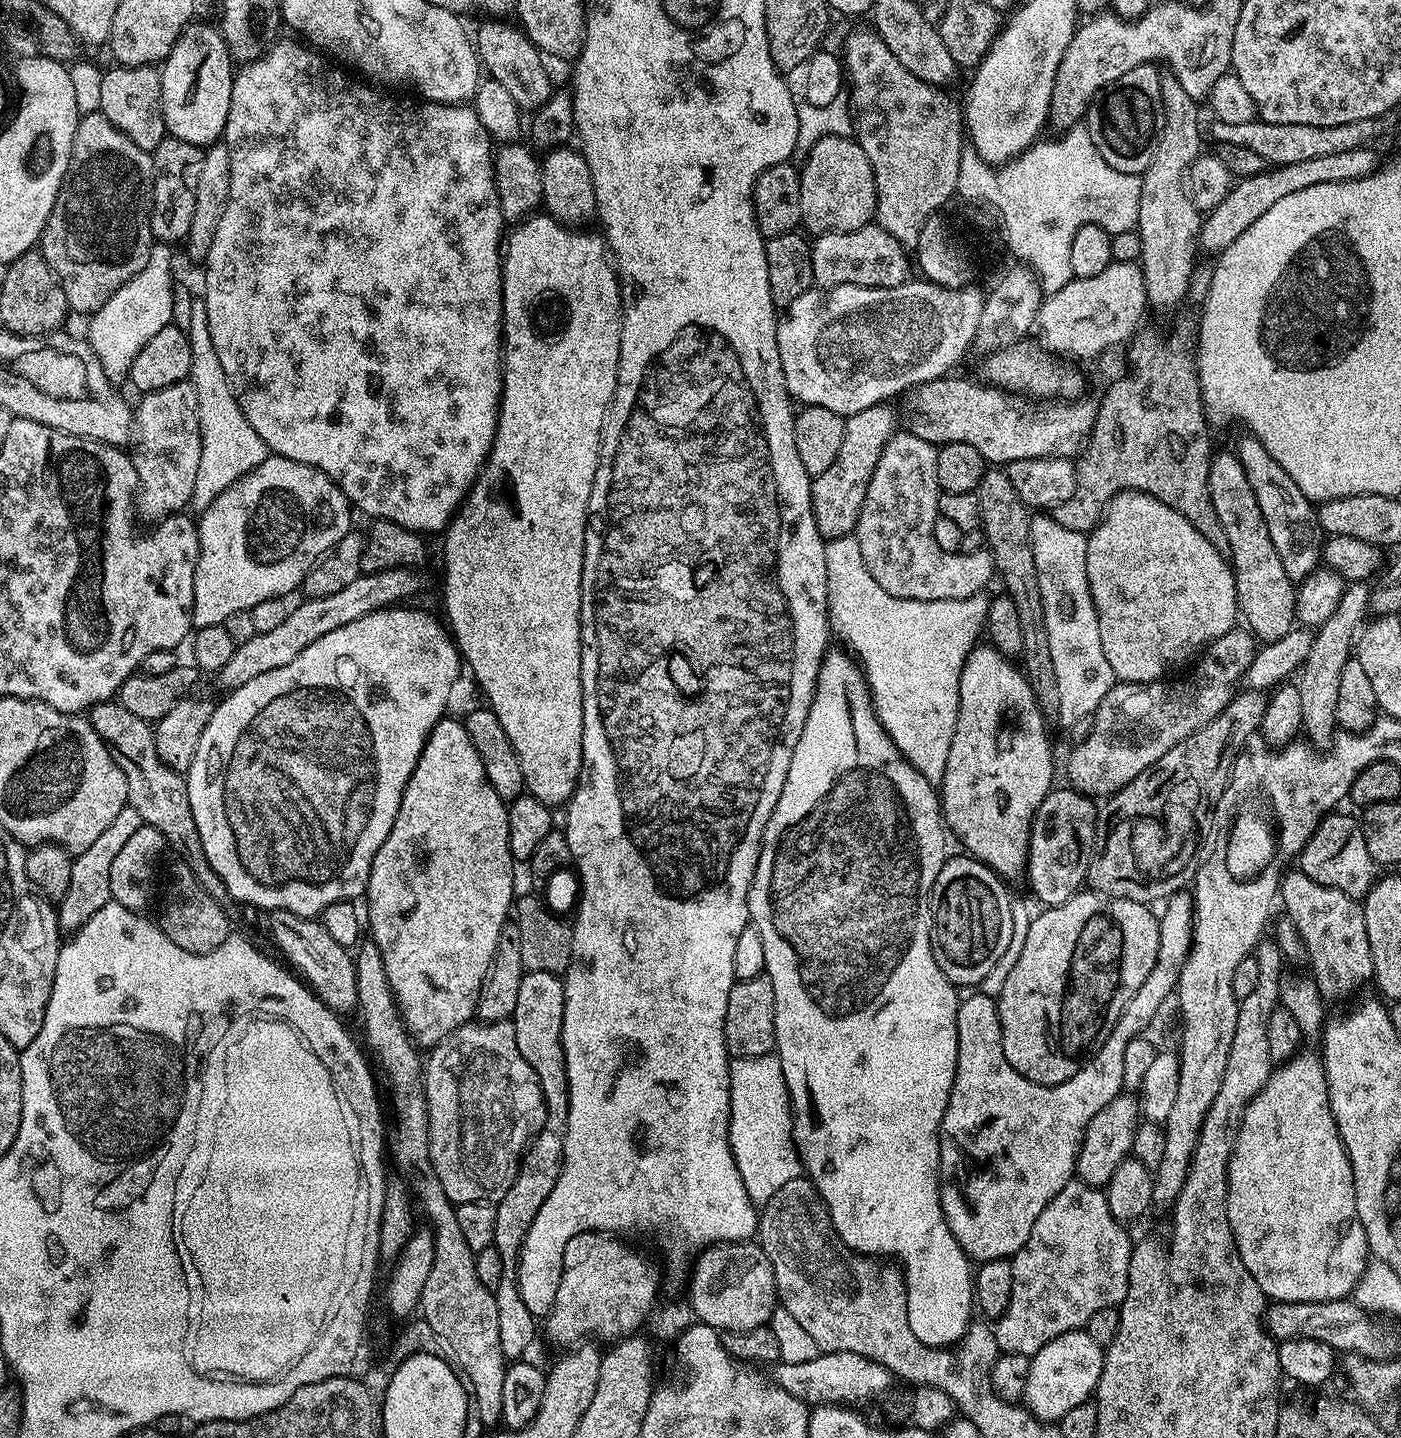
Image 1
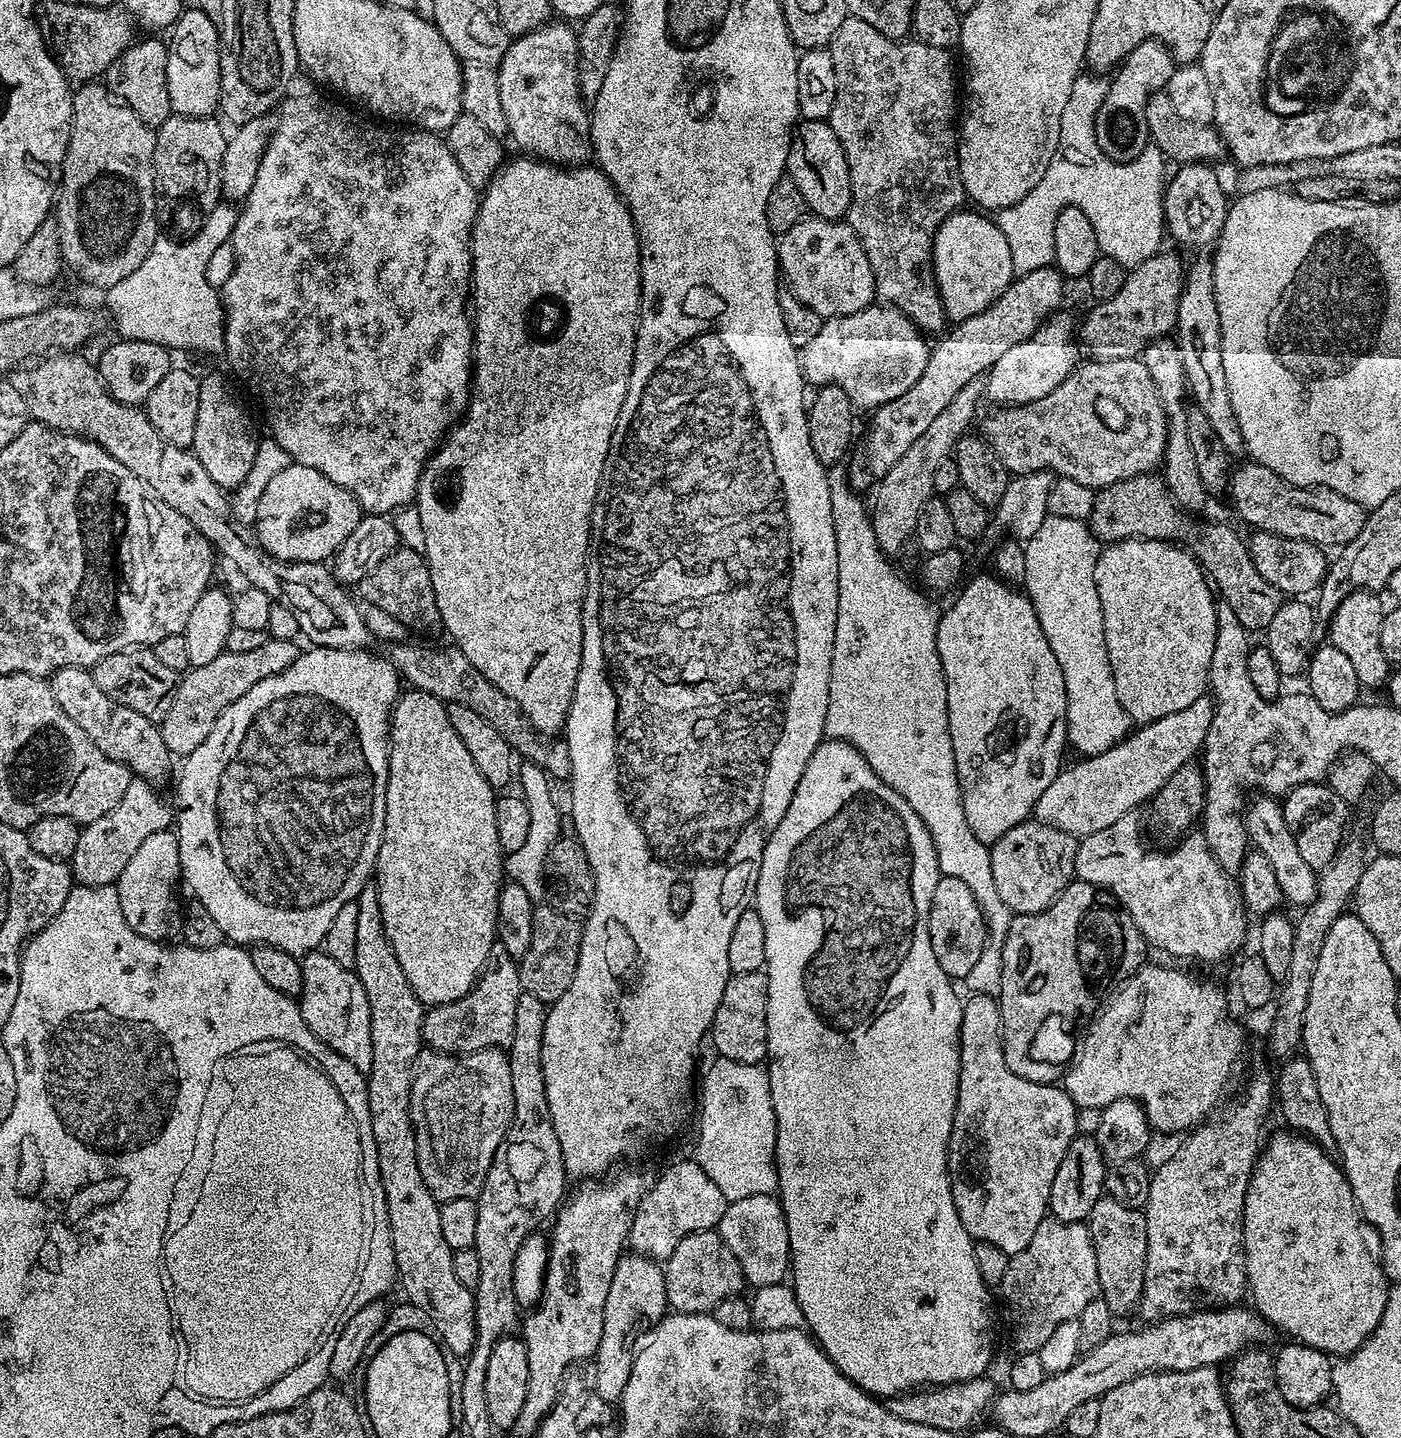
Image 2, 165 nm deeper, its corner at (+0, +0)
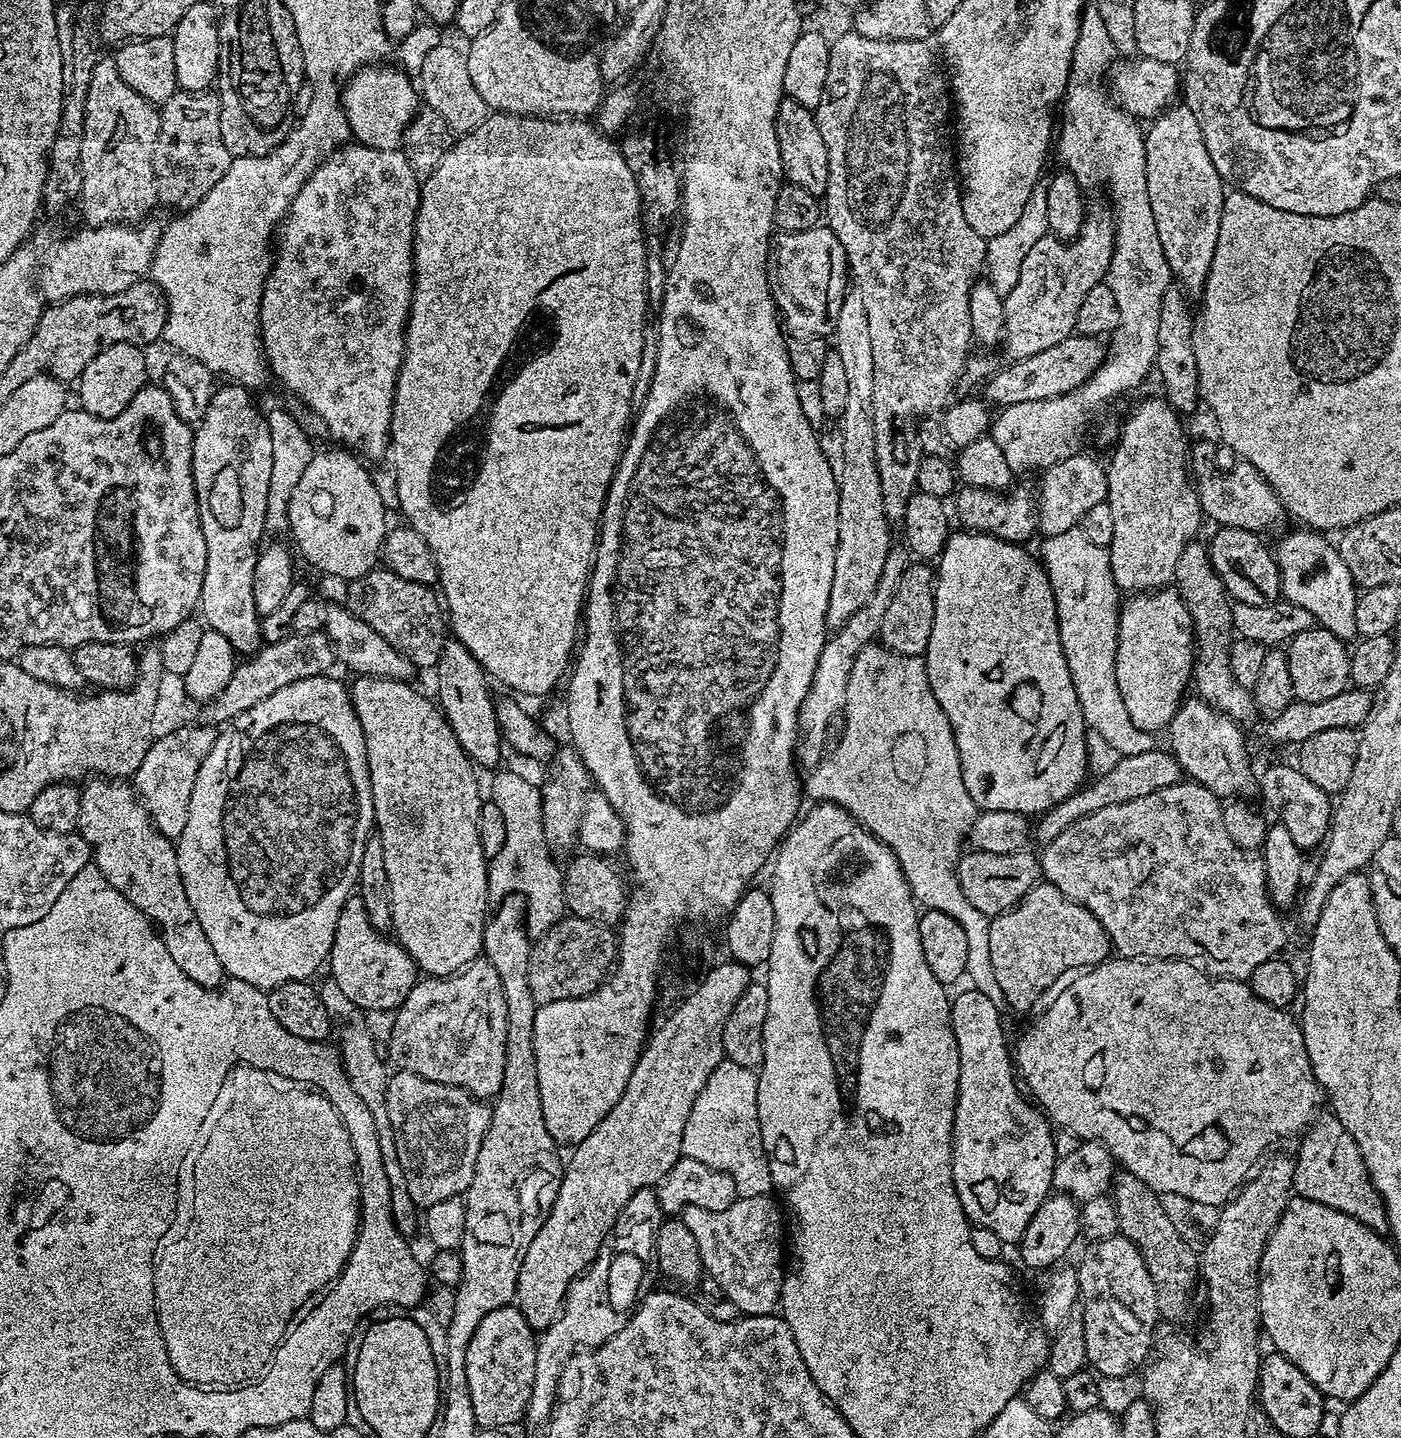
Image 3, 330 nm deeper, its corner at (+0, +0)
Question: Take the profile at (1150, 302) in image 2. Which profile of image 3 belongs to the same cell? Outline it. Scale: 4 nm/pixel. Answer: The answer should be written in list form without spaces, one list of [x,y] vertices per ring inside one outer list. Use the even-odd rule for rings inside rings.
[[[1073,334],[1058,342],[1058,346],[1042,350],[1042,354],[1005,363],[1005,368],[992,381],[989,379],[983,385],[983,399],[989,405],[996,404],[995,407],[1001,409],[1014,406],[1018,402],[1042,402],[1046,398],[1066,394],[1082,386],[1100,369],[1106,359],[1106,351],[1104,352],[1100,344],[1103,343],[1095,336]]]

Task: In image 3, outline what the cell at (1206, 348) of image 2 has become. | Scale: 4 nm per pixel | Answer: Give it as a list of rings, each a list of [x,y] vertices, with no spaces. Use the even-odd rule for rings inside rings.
[[[1180,102],[1171,108],[1165,108],[1151,121],[1150,127],[1144,138],[1146,194],[1150,194],[1148,209],[1154,213],[1158,238],[1162,242],[1162,254],[1166,254],[1166,262],[1170,266],[1175,283],[1189,294],[1200,294],[1203,293],[1210,266],[1214,262],[1214,250],[1218,246],[1226,185],[1218,170],[1214,170],[1214,162],[1210,162],[1210,150],[1206,150],[1202,129],[1198,127],[1198,118],[1194,118],[1187,104]]]

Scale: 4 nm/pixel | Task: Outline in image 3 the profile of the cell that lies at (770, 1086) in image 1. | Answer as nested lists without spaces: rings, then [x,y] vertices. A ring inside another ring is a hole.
[[[729,1060],[714,1066],[714,1074],[706,1078],[706,1086],[702,1086],[702,1094],[698,1094],[694,1110],[690,1110],[690,1118],[686,1118],[680,1151],[694,1158],[694,1162],[702,1162],[702,1166],[730,1174],[737,1197],[767,1196],[773,1191],[758,1122],[758,1076],[753,1069]]]

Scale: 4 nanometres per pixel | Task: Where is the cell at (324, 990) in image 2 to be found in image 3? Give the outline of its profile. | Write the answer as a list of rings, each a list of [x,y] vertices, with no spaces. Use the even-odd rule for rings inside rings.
[[[354,1032],[343,1040],[340,1045],[341,1064],[347,1075],[350,1086],[353,1087],[354,1094],[358,1095],[366,1110],[370,1111],[370,1116],[374,1119],[374,1130],[378,1136],[379,1154],[382,1155],[382,1166],[386,1173],[387,1181],[391,1186],[391,1214],[394,1218],[395,1228],[404,1235],[405,1238],[420,1228],[420,1210],[416,1203],[410,1198],[405,1182],[405,1174],[402,1171],[401,1163],[398,1159],[397,1142],[394,1138],[394,1130],[390,1123],[390,1116],[386,1107],[386,1086],[389,1085],[391,1069],[387,1061],[381,1056],[378,1057],[376,1044],[362,1032]]]

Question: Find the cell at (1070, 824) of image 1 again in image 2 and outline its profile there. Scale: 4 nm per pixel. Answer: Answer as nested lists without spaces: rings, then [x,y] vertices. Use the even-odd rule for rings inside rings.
[[[1029,818],[1023,824],[1014,826],[1014,830],[1006,830],[1006,834],[1002,834],[1002,838],[998,838],[990,846],[990,874],[994,874],[994,887],[1002,902],[1006,902],[1013,914],[1021,916],[1046,910],[1076,876],[1077,847],[1077,837],[1049,824],[1042,824],[1035,818]]]

